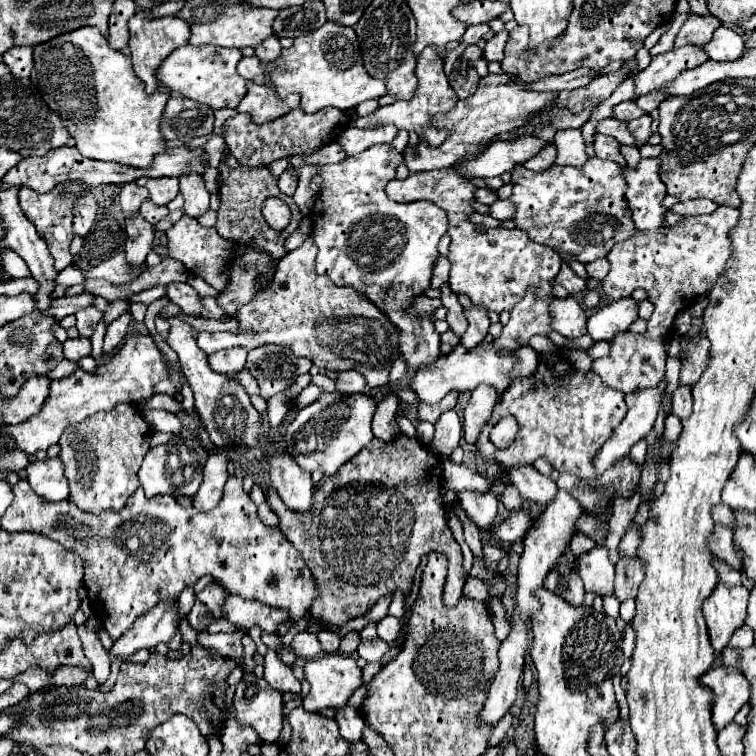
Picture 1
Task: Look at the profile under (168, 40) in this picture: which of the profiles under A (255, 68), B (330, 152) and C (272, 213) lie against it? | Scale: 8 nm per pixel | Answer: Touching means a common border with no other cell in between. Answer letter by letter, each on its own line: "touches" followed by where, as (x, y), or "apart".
A: apart
B: apart
C: apart

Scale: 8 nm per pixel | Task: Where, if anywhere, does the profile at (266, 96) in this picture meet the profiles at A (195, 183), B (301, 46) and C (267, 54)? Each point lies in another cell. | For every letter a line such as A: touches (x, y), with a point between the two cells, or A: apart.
A: apart
B: touches (284, 96)
C: apart

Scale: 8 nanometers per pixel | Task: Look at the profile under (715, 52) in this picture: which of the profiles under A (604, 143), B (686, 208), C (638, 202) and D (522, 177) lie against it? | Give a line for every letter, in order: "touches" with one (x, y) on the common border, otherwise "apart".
A: apart
B: apart
C: apart
D: apart

